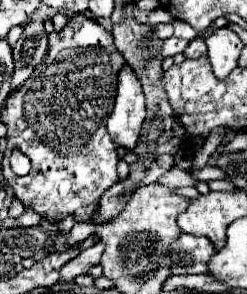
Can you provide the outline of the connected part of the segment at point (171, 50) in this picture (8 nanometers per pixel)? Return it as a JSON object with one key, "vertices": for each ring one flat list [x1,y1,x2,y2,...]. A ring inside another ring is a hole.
{"vertices":[[168,38,168,40,164,40,164,46,162,46,162,56,164,58,168,58,168,56,174,56,174,54,178,54,178,52,184,52,184,48,188,46,190,42,188,40,182,40,182,38]]}

